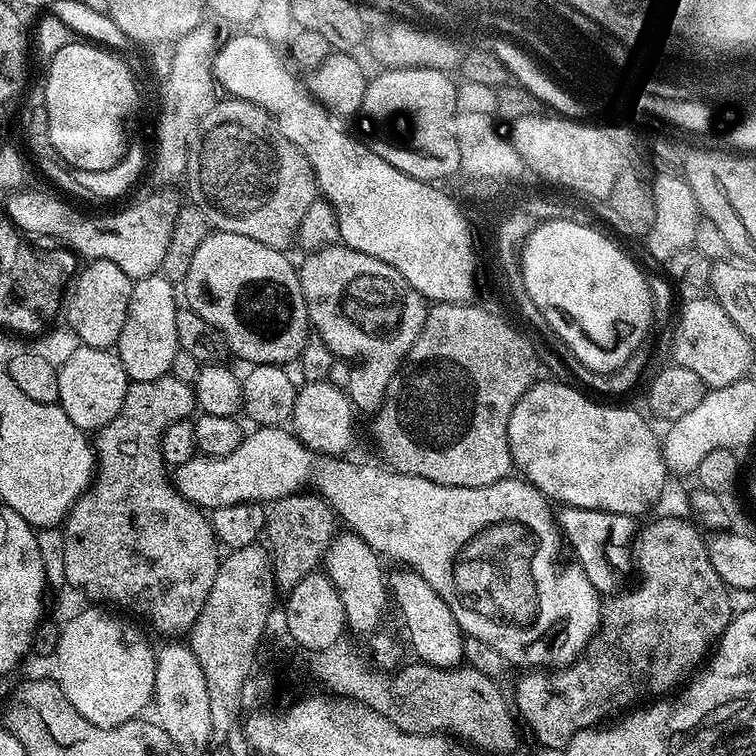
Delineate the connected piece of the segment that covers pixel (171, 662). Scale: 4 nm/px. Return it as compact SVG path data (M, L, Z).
M172 638L167 642L168 644L164 644L155 649L156 655L156 669L154 670L154 682L156 685L153 688L153 696L151 703L154 705L154 709L156 708L156 712L158 715L158 723L162 726L162 730L166 730L166 734L170 734L170 738L174 741L180 748L183 748L185 753L192 754L192 751L195 748L200 748L200 750L207 749L208 739L210 738L210 697L206 691L206 677L202 675L202 666L198 666L198 658L194 658L194 654L192 653L191 647L187 643L179 644L179 639Z

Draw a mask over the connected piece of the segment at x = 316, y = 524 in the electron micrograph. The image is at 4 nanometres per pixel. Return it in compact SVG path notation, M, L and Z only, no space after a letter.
M299 490L292 496L271 501L266 512L266 544L270 549L276 583L281 589L291 590L298 582L302 582L302 578L321 567L327 557L328 547L338 535L336 524L336 512L315 491Z

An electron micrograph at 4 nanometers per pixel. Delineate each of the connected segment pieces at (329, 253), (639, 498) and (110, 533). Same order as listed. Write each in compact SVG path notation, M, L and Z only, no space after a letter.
M343 246L320 248L317 252L309 253L304 259L306 259L304 265L301 263L298 271L309 325L334 357L348 361L351 365L350 382L346 391L353 409L357 413L375 414L380 411L380 404L384 400L390 382L396 377L396 371L408 357L408 351L414 346L418 334L424 328L429 305L420 292L414 290L414 286L410 286L406 278L398 274L398 270L394 270L394 266L386 266L386 262L362 254L353 248Z
M541 378L530 390L526 390L526 394L522 394L522 398L518 398L518 406L514 406L514 414L510 414L508 427L515 471L543 496L547 496L549 501L556 503L557 500L557 505L639 518L647 508L659 502L664 483L670 479L669 470L664 464L661 437L658 432L656 436L655 430L634 409L611 408L608 402L595 404L591 395L568 384Z
M171 374L162 378L154 378L154 382L138 382L137 384L129 383L126 390L126 402L122 406L120 413L116 415L105 426L99 429L94 436L94 451L96 453L96 462L98 465L98 473L94 478L94 483L83 496L77 500L68 519L62 525L64 534L64 549L66 550L66 584L70 589L77 588L80 592L85 592L89 596L89 601L103 602L105 605L113 606L117 604L120 608L125 608L128 612L133 612L137 621L149 624L156 632L165 632L165 637L172 638L176 632L187 633L191 629L192 624L202 614L202 606L206 602L206 598L210 594L210 586L214 586L214 578L216 577L216 566L218 563L218 555L216 556L216 548L218 549L218 541L212 532L212 526L209 517L205 515L201 509L195 504L182 498L179 491L170 479L169 469L164 463L162 454L160 453L160 443L162 442L162 434L166 430L166 426L174 426L174 422L179 420L187 420L197 411L196 394L193 385L186 382L178 382L178 378L174 378Z

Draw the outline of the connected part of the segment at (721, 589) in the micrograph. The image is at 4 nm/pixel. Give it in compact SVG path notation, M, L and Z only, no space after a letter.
M660 516L657 520L650 521L641 532L639 529L639 531L635 533L630 545L630 560L634 565L634 572L640 575L640 581L638 581L633 588L626 589L627 587L625 587L623 590L609 595L607 599L603 601L600 610L600 624L597 625L596 632L592 635L592 640L585 645L583 652L561 671L564 673L561 674L560 680L540 680L539 674L536 673L539 671L528 670L525 671L528 673L517 682L516 700L514 696L515 711L523 723L524 720L528 723L528 728L532 731L533 738L537 740L535 743L539 745L539 747L565 749L570 742L570 738L574 738L574 734L578 734L587 728L597 727L601 722L607 721L609 718L631 709L633 705L643 701L645 698L660 698L665 694L671 693L673 690L679 689L681 685L701 667L702 661L709 655L710 649L719 641L720 636L724 633L726 626L731 622L734 615L734 607L732 608L733 593L722 582L722 578L718 578L718 570L714 570L714 565L710 562L710 554L708 553L708 545L705 537L703 535L700 537L701 529L697 527L695 523L693 524L694 525L688 520L683 520L680 516Z

